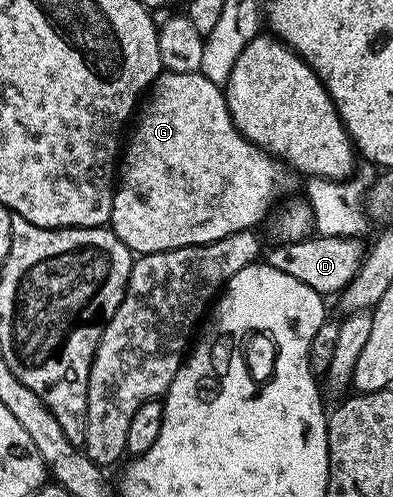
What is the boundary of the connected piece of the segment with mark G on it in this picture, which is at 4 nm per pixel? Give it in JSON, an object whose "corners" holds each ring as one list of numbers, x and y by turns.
{"corners":[[161,71,146,93,135,124,136,129,129,140,127,137,122,152,110,221,114,235,133,254,214,243,227,235,255,229,256,224,267,218,268,211,270,216,272,199,288,184,289,169,238,131,228,113,223,87,210,82,199,71,190,74]]}

